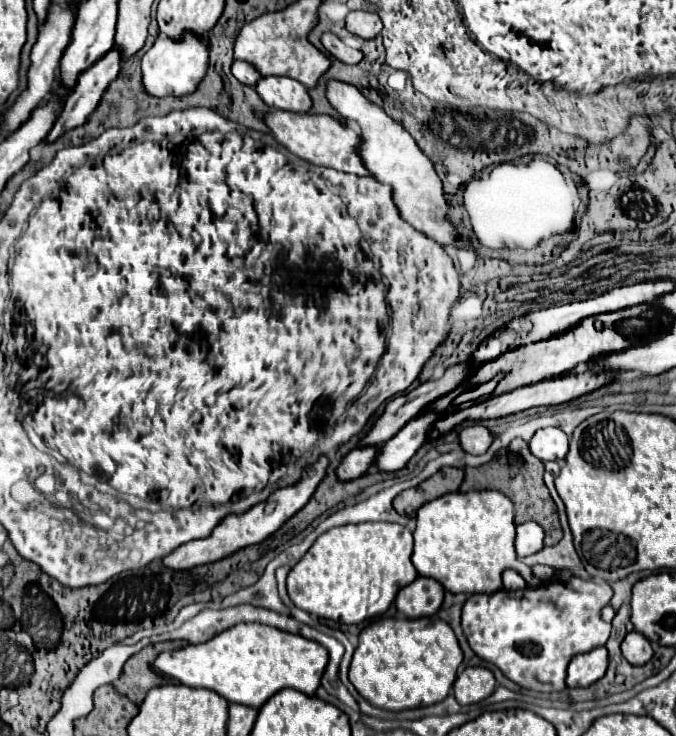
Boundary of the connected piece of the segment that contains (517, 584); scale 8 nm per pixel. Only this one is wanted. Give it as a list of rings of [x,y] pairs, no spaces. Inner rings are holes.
[[[509,569],[503,573],[503,585],[505,585],[505,589],[523,589],[523,587],[527,587],[527,581],[517,571]]]

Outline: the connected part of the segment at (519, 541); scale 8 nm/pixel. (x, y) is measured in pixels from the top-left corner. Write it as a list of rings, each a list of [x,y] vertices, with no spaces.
[[[527,521],[517,525],[517,537],[515,537],[515,549],[517,557],[527,557],[543,549],[543,529],[535,521]]]

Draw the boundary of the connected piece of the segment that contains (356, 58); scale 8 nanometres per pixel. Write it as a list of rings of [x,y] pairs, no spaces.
[[[323,33],[323,35],[321,35],[321,43],[323,43],[323,47],[325,47],[335,59],[339,59],[339,61],[343,61],[343,63],[357,65],[357,63],[363,59],[363,53],[361,53],[361,51],[347,47],[347,45],[345,45],[337,35],[333,35],[333,33]]]

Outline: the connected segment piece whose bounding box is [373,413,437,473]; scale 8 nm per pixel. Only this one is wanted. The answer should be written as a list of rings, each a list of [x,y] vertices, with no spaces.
[[[421,413],[401,433],[397,433],[393,439],[389,439],[385,445],[381,445],[373,467],[383,473],[399,471],[407,465],[407,461],[415,455],[415,451],[427,441],[429,425],[437,419],[437,413]]]

